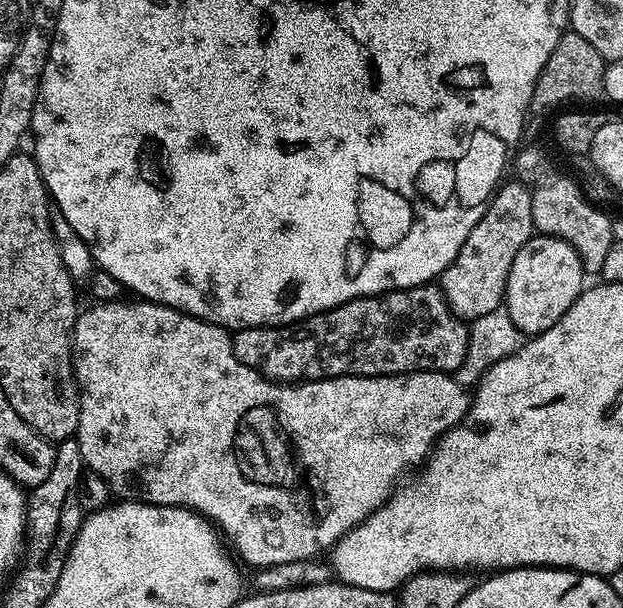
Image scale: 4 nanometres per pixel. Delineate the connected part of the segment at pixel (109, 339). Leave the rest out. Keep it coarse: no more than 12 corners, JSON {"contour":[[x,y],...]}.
{"contour":[[143,299],[72,329],[115,496],[252,565],[331,550],[468,413],[446,373],[270,381]]}

